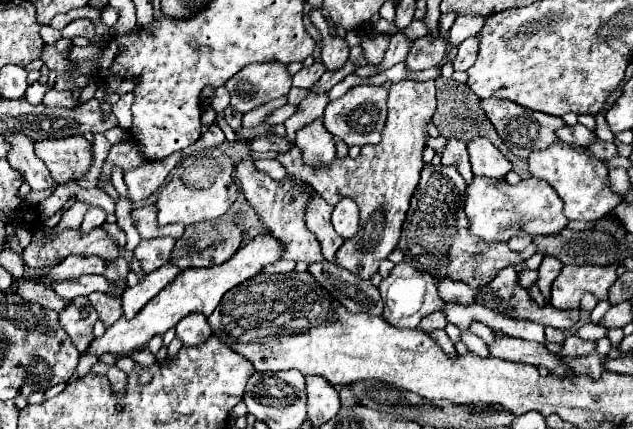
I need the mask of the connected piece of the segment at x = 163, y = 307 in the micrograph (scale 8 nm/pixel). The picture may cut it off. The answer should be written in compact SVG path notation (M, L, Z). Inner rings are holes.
M263 234L263 236L255 236L249 244L239 248L239 252L235 252L231 256L231 260L227 260L219 266L183 270L171 284L167 284L155 298L151 298L149 304L143 310L139 310L139 314L135 318L131 318L131 320L119 318L113 326L109 326L107 332L101 338L93 340L93 344L89 346L87 352L97 354L97 356L101 356L103 352L113 352L117 356L127 356L133 350L143 348L153 336L165 334L181 318L185 318L193 312L201 312L201 314L209 316L217 308L221 296L227 290L231 290L237 284L241 284L241 282L253 278L255 274L259 274L265 264L273 264L273 262L281 260L281 254L283 254L283 246L277 244L277 240L273 236Z

